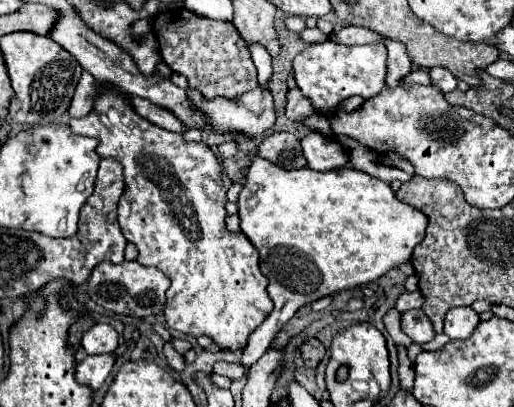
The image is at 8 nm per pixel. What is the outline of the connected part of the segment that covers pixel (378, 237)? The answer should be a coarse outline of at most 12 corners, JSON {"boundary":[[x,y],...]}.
{"boundary":[[251,155],[237,201],[275,307],[305,303],[409,261],[425,213],[351,167]]}

